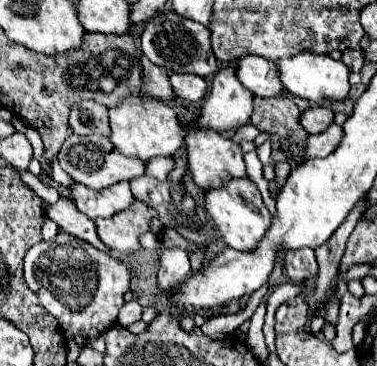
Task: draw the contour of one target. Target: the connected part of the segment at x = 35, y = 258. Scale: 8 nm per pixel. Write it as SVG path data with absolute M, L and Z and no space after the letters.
M59 232L53 240L37 242L25 256L25 282L37 294L41 306L53 314L63 328L67 338L81 336L87 340L99 338L105 330L109 330L117 322L117 314L123 306L123 294L129 290L129 272L123 262L109 254L101 254L91 244L69 236L67 232Z

